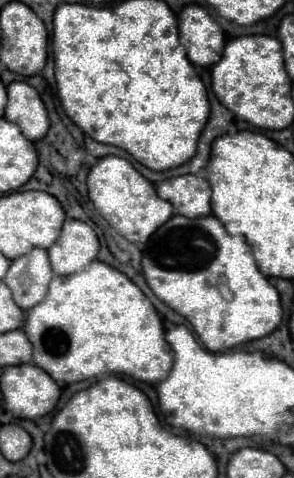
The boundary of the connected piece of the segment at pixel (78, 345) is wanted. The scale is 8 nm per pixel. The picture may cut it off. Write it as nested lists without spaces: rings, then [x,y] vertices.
[[[92,261],[74,275],[54,275],[46,297],[26,315],[26,335],[34,345],[34,363],[56,382],[78,383],[100,375],[128,375],[136,381],[158,383],[172,369],[172,349],[164,339],[164,325],[150,299],[116,267]]]

